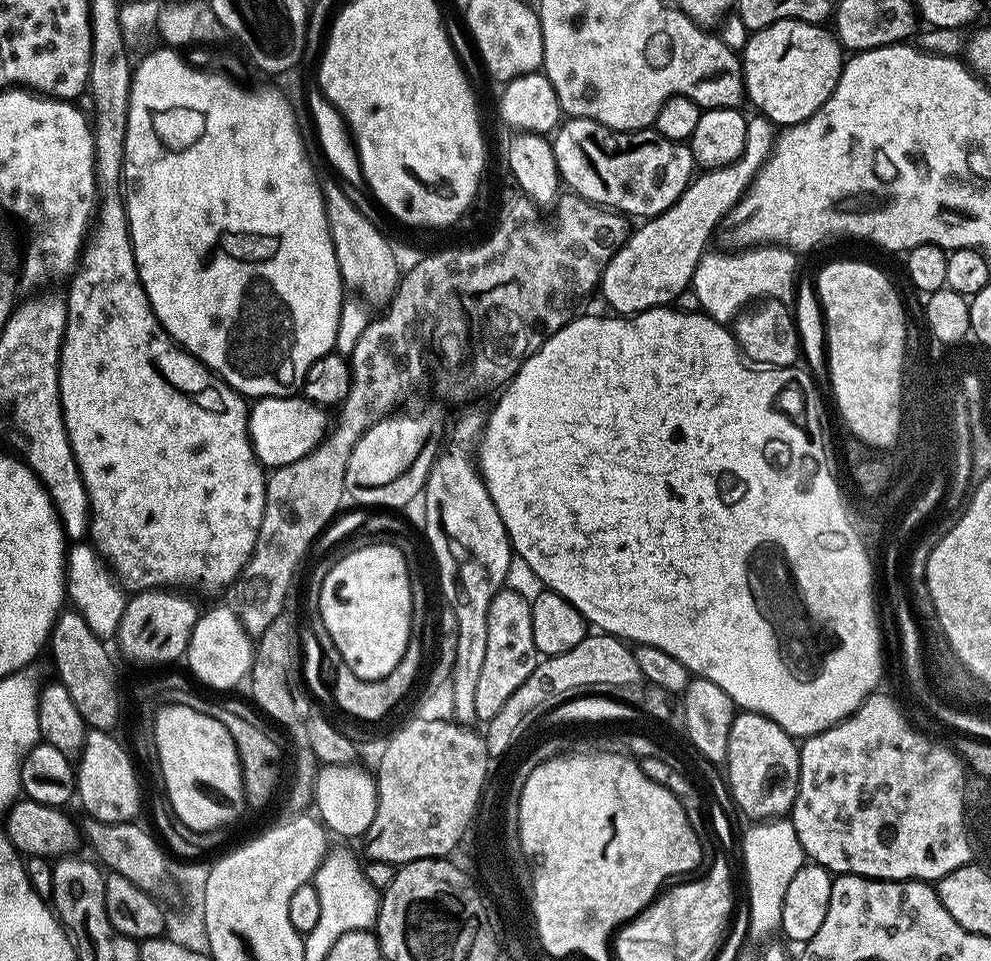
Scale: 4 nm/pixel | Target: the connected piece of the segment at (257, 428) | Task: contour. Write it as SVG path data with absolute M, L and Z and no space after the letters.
M260 398L251 405L248 430L254 454L265 466L279 466L298 462L300 456L310 454L326 435L323 407L303 398Z

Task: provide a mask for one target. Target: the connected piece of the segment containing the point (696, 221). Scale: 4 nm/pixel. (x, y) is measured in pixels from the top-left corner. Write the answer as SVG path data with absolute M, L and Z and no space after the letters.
M759 114L753 115L746 126L746 146L737 160L721 168L701 171L688 185L688 189L680 195L678 202L674 202L674 206L667 208L661 216L645 219L641 223L644 225L637 232L635 229L629 235L628 241L616 251L614 258L610 258L604 276L598 285L599 291L601 293L604 291L604 300L612 307L609 309L613 313L624 318L631 318L637 312L671 305L676 302L672 300L678 299L684 291L686 293L689 291L694 270L709 247L708 239L711 238L712 231L723 220L725 223L726 217L752 185L752 179L760 173L761 166L768 161L768 157L772 154L777 135L777 129L772 121Z

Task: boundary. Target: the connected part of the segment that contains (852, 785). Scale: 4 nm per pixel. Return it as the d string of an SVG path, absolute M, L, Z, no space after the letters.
M873 694L856 709L852 715L841 720L832 728L809 736L799 745L800 749L800 789L792 804L790 819L802 842L805 857L813 864L820 864L833 874L846 876L868 876L872 880L923 880L935 882L946 874L958 870L965 864L968 850L960 831L960 774L966 770L959 755L951 747L935 744L928 736L912 729L912 724L900 713L900 708L888 696Z

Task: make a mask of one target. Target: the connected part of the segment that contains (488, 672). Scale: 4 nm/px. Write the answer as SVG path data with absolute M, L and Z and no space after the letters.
M504 586L492 600L486 618L486 659L482 661L482 674L478 674L478 691L474 693L476 720L492 720L506 706L506 700L530 678L530 674L534 674L537 663L532 605L510 586Z

